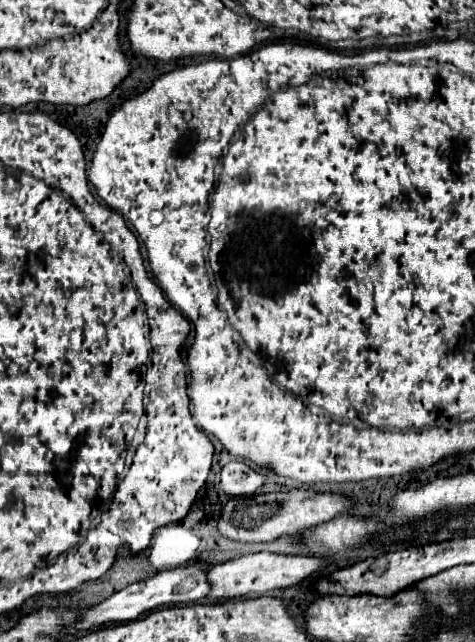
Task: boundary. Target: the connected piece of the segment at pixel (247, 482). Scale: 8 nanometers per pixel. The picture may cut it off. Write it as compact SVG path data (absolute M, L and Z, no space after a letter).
M228 462L220 474L220 490L226 496L250 496L264 484L264 472L252 470L244 462Z

